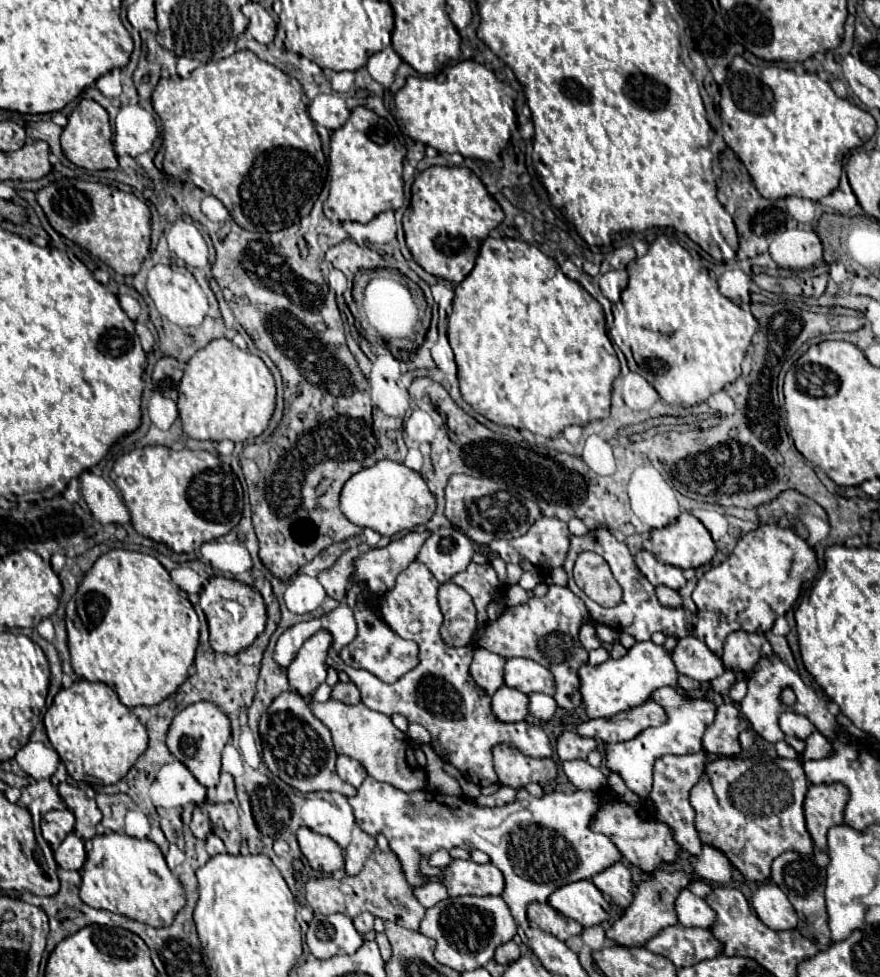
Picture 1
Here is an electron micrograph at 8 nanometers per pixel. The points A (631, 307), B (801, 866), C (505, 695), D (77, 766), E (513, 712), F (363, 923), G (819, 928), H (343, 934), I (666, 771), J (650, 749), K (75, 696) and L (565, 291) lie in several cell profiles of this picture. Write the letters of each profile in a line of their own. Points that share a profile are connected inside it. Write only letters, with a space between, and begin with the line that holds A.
A
B G
C E
D K
F
H
I
J
L

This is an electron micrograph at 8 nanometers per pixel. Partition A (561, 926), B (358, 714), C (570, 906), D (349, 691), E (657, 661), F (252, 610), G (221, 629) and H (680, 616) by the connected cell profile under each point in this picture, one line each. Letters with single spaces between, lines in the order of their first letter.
A
B
C
D
E
F G
H

